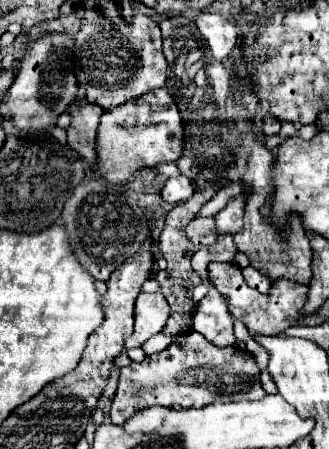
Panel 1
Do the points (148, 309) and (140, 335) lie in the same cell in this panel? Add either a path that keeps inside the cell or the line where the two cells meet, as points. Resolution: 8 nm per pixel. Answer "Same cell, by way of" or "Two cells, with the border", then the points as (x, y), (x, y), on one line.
Same cell, by way of (148, 323)

